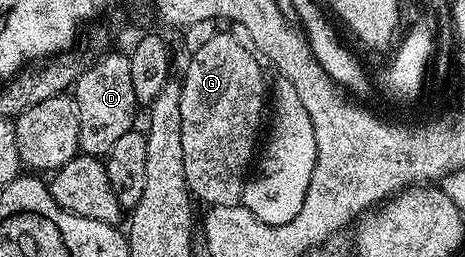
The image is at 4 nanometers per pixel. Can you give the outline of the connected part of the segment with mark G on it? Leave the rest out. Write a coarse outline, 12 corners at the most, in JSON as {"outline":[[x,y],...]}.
{"outline":[[239,35],[202,41],[180,86],[188,190],[241,203],[266,108]]}

